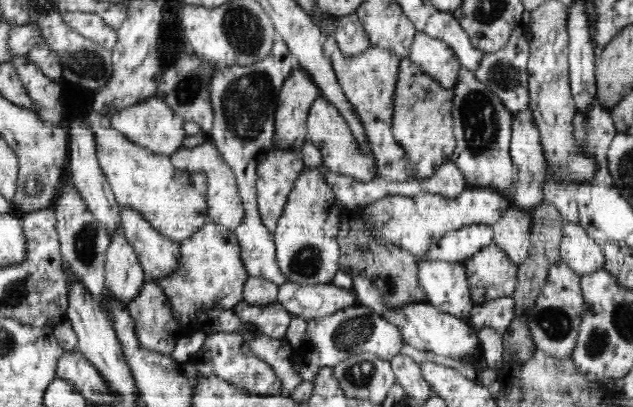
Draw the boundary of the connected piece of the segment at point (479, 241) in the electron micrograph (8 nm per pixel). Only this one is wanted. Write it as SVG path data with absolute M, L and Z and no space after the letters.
M485 225L467 226L455 233L448 233L437 240L425 255L417 260L445 260L463 263L485 246L494 243L493 228Z

